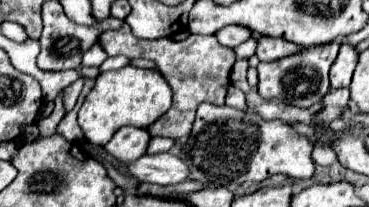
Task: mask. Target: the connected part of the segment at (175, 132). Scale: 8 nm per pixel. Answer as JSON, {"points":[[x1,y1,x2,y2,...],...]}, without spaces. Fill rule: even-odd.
{"points":[[123,24,123,28,119,28,119,30,107,30,101,36,99,44,103,46,103,50,109,56,123,54,127,58,147,58,147,60,155,62,157,68,167,78,167,82,171,84,173,104,155,124,151,124,151,128,147,128,151,136,167,136,167,138,175,138,175,140,179,140,183,136,187,138,191,134,195,110,201,102,209,102,209,104,217,104,217,106,225,104,227,84,231,82,229,74,235,64,235,52,233,52,233,48,221,46,213,34,211,36,191,34,189,38,185,38,181,42,175,42,169,38,139,40,131,32,131,28,127,28,127,24]]}

